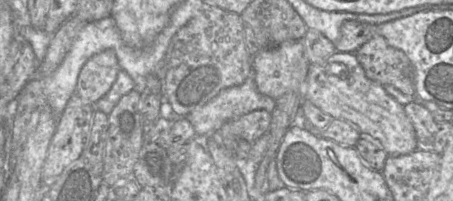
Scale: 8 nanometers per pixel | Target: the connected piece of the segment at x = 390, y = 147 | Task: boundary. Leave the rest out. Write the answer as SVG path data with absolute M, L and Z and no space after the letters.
M336 51L324 62L309 64L304 99L333 119L350 123L362 136L378 140L389 156L406 155L418 149L415 130L404 112L404 106L391 97L382 85L366 77L353 52Z

